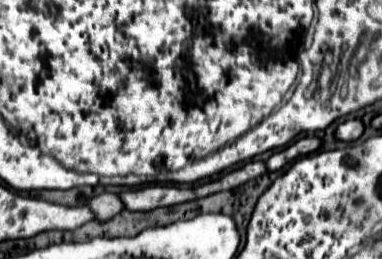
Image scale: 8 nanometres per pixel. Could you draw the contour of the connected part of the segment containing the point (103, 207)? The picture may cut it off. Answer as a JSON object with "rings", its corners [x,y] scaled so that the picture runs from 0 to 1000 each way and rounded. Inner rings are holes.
{"rings":[[[264,745],[264,753],[254,753],[254,761],[238,761],[238,768],[228,776],[228,799],[243,815],[249,846],[280,853],[280,846],[301,838],[301,830],[322,807],[322,784],[317,784],[317,768],[312,768],[306,753],[296,753],[296,745]]]}

